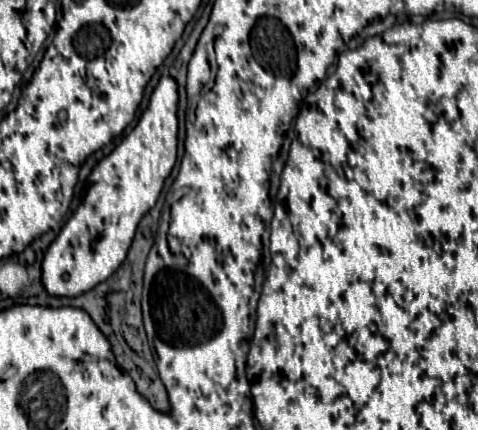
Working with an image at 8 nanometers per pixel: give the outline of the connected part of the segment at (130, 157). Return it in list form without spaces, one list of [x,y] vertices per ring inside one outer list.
[[[170,74],[162,76],[154,92],[150,94],[148,108],[142,112],[136,128],[128,136],[124,136],[122,142],[94,166],[94,172],[90,172],[88,190],[82,204],[76,208],[72,218],[66,222],[66,226],[48,246],[42,260],[42,282],[52,296],[78,296],[94,288],[102,280],[110,278],[118,270],[118,264],[122,264],[122,260],[126,258],[126,252],[132,244],[140,218],[154,208],[162,184],[172,172],[172,166],[176,162],[176,138],[178,138],[178,116],[176,116],[178,90],[176,88],[178,84]]]

